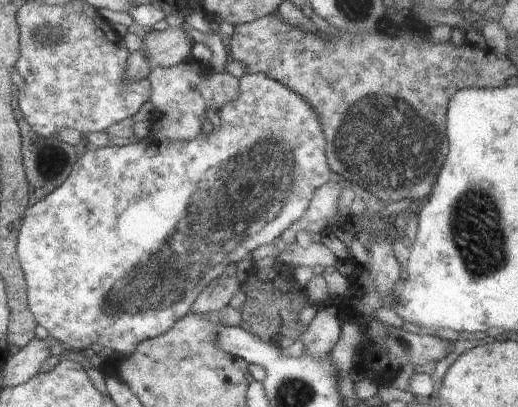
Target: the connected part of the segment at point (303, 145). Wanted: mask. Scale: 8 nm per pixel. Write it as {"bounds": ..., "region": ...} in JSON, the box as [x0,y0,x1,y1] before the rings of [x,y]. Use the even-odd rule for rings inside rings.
{"bounds":[16,72,331,358],"region":[[[247,72],[240,78],[239,88],[240,95],[217,110],[221,127],[215,129],[209,126],[192,141],[155,143],[132,139],[131,143],[123,146],[97,148],[85,145],[80,149],[69,176],[53,192],[26,208],[26,216],[23,217],[16,240],[16,251],[25,276],[28,310],[35,315],[36,324],[47,330],[52,342],[60,342],[66,348],[77,351],[92,344],[101,344],[124,358],[133,355],[139,343],[165,334],[176,321],[189,314],[191,305],[202,290],[213,279],[222,276],[228,264],[251,260],[253,250],[273,242],[298,221],[310,205],[315,190],[330,181],[331,170],[325,154],[326,138],[317,111],[286,84],[261,73]]]}

